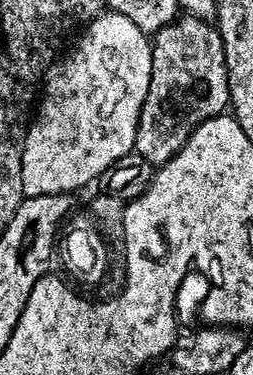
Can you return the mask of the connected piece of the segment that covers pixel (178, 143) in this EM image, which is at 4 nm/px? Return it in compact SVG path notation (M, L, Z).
M176 16L151 41L151 78L137 123L134 152L154 167L169 163L195 128L205 119L220 116L230 104L225 47L218 28L211 21Z

